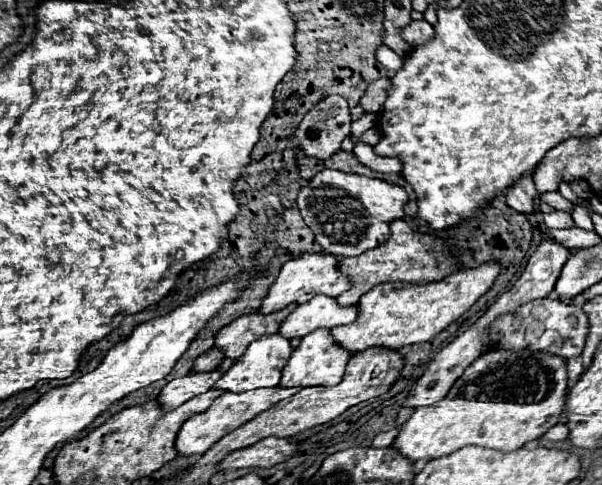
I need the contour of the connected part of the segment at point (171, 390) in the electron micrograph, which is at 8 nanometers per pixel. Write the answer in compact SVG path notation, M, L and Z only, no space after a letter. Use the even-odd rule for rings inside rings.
M214 369L214 371L190 371L186 377L180 377L180 379L174 379L170 381L162 391L160 391L160 397L158 401L166 407L166 409L172 409L172 407L178 407L182 405L184 401L196 397L196 395L202 395L206 393L208 389L214 387L214 383L222 377L222 371L220 369Z

